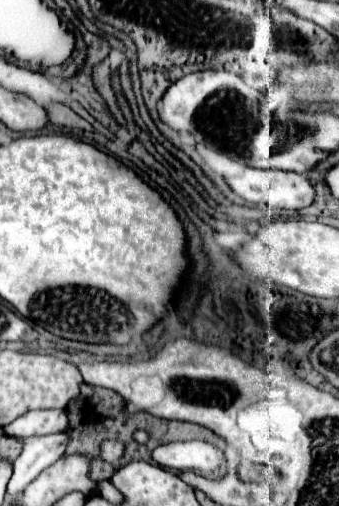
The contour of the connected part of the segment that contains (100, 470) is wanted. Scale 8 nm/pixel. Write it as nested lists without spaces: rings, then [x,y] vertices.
[[[91,461],[91,477],[97,481],[105,481],[111,477],[115,467],[111,463],[101,463],[101,461]]]

